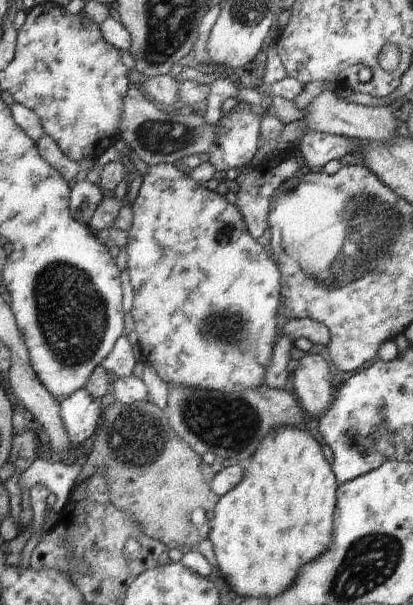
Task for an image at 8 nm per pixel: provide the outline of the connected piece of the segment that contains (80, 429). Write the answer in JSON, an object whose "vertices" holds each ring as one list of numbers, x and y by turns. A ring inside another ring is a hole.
{"vertices":[[83,388,64,398,59,408,63,426,73,447,89,445,103,414,101,399,93,398]]}

